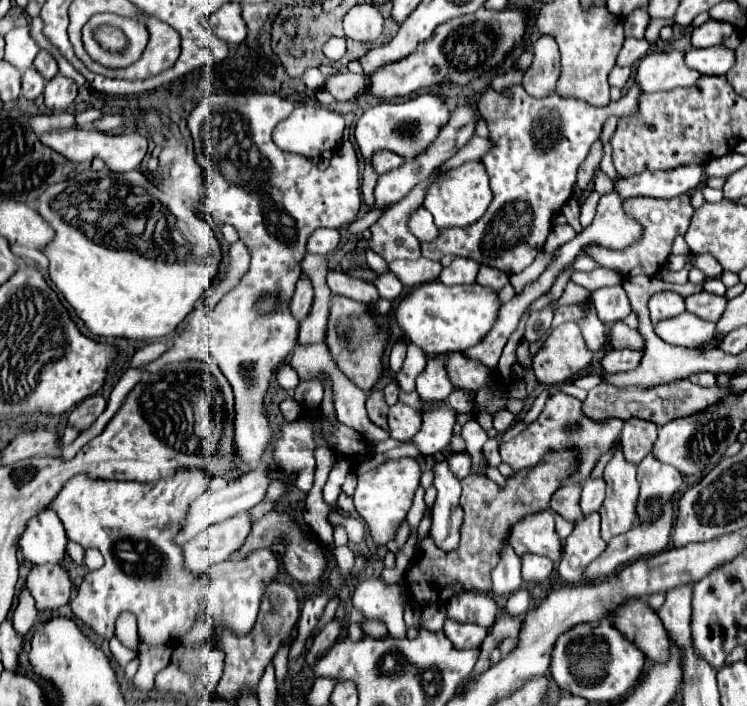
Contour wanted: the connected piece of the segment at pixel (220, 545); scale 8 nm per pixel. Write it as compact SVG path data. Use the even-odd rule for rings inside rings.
M239 513L219 525L211 525L199 537L183 545L183 567L191 575L207 573L215 563L225 561L237 551L249 535L251 523L247 513Z

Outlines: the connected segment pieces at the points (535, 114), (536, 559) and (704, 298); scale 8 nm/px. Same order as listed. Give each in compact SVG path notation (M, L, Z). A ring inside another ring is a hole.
M511 85L503 91L489 87L477 99L477 107L489 129L491 149L481 157L481 163L489 175L493 201L487 213L473 225L443 229L435 241L423 243L423 257L431 261L439 261L443 255L469 257L505 275L521 273L543 251L553 229L553 217L571 199L577 169L585 161L589 147L599 141L605 119L609 115L633 113L639 91L633 85L619 101L593 107L583 99L561 97L557 91L537 99L523 85Z
M527 555L523 557L523 581L525 583L543 583L553 571L553 563L547 557Z
M695 293L689 295L689 313L707 321L717 321L723 315L725 303L727 303L725 297L711 293Z

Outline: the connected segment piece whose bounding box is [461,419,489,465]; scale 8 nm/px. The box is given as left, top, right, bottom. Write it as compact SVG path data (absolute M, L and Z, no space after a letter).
M469 419L469 421L463 425L461 437L465 439L467 453L471 453L471 457L473 457L473 465L479 465L479 463L483 461L481 447L483 447L485 441L489 439L487 432L480 426L477 420Z

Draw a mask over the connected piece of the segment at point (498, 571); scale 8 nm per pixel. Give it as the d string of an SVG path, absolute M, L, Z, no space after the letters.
M507 543L503 553L501 553L501 561L499 565L491 571L491 593L497 597L507 597L511 593L515 593L517 589L521 589L521 559L515 557L515 551L511 549L511 545Z

